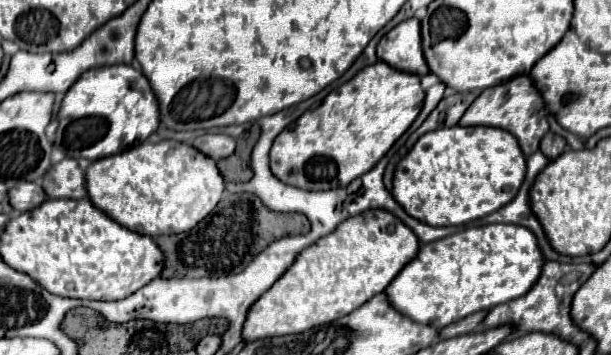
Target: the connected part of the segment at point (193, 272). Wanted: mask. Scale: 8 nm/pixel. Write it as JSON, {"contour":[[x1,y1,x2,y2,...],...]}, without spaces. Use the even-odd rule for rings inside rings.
{"contour":[[226,192,212,214,208,214,196,228,184,234,158,236,156,244,166,254,166,264,162,270,164,278,188,276,220,276,242,272,256,254,260,254,274,240,288,234,306,234,310,230,310,220,304,214,280,214,270,210,260,198,250,192,230,194]]}

